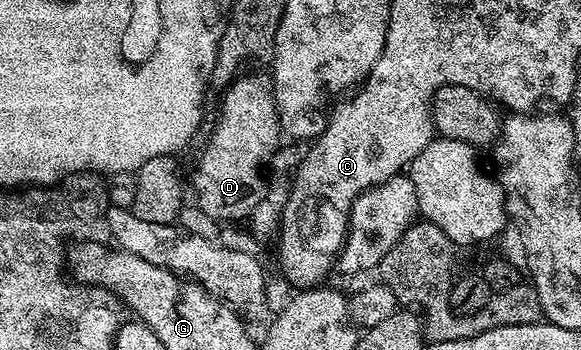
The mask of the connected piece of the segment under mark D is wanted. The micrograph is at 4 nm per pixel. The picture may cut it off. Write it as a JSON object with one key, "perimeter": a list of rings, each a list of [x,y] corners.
{"perimeter":[[[261,75],[238,77],[228,89],[224,90],[221,101],[221,114],[217,117],[217,126],[197,161],[197,170],[193,173],[193,193],[197,196],[197,205],[209,217],[217,221],[244,222],[253,208],[263,199],[267,188],[266,169],[282,140],[281,120],[277,114],[277,104],[273,98],[273,87]]]}

